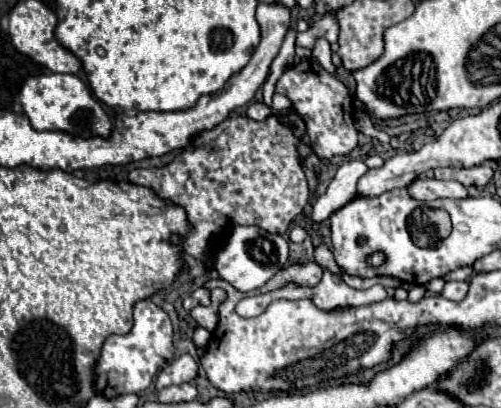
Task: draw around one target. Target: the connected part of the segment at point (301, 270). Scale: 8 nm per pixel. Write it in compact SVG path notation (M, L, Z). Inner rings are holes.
M296 263L290 269L278 271L278 275L274 275L264 287L256 289L254 293L260 295L264 291L274 291L274 289L280 289L280 287L284 287L288 283L294 283L298 287L313 287L318 284L322 275L323 269L319 265L314 265L314 263Z

